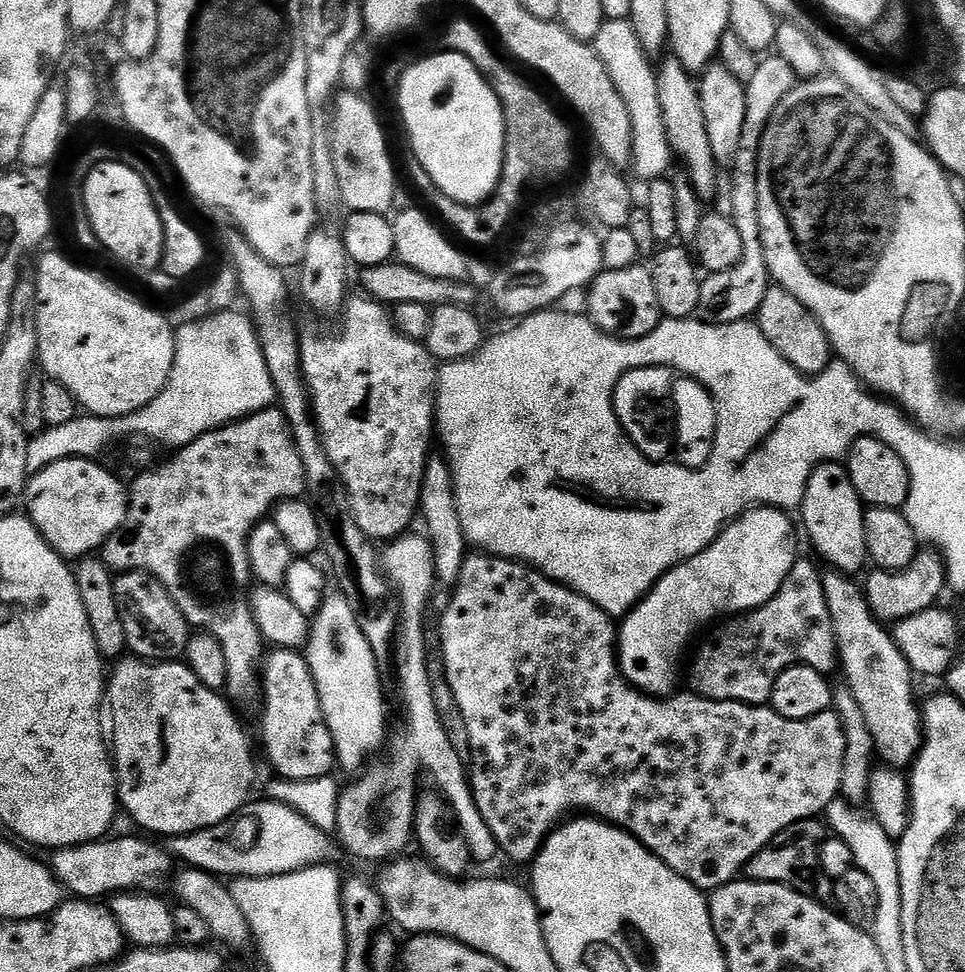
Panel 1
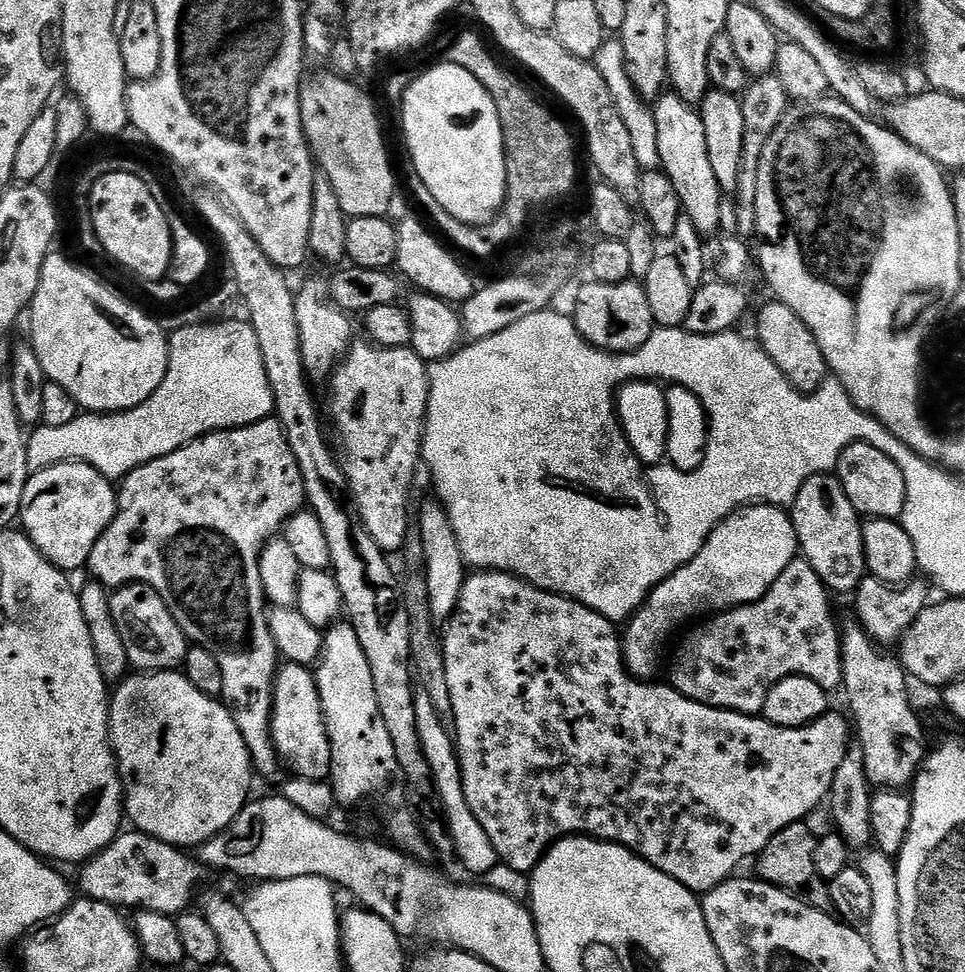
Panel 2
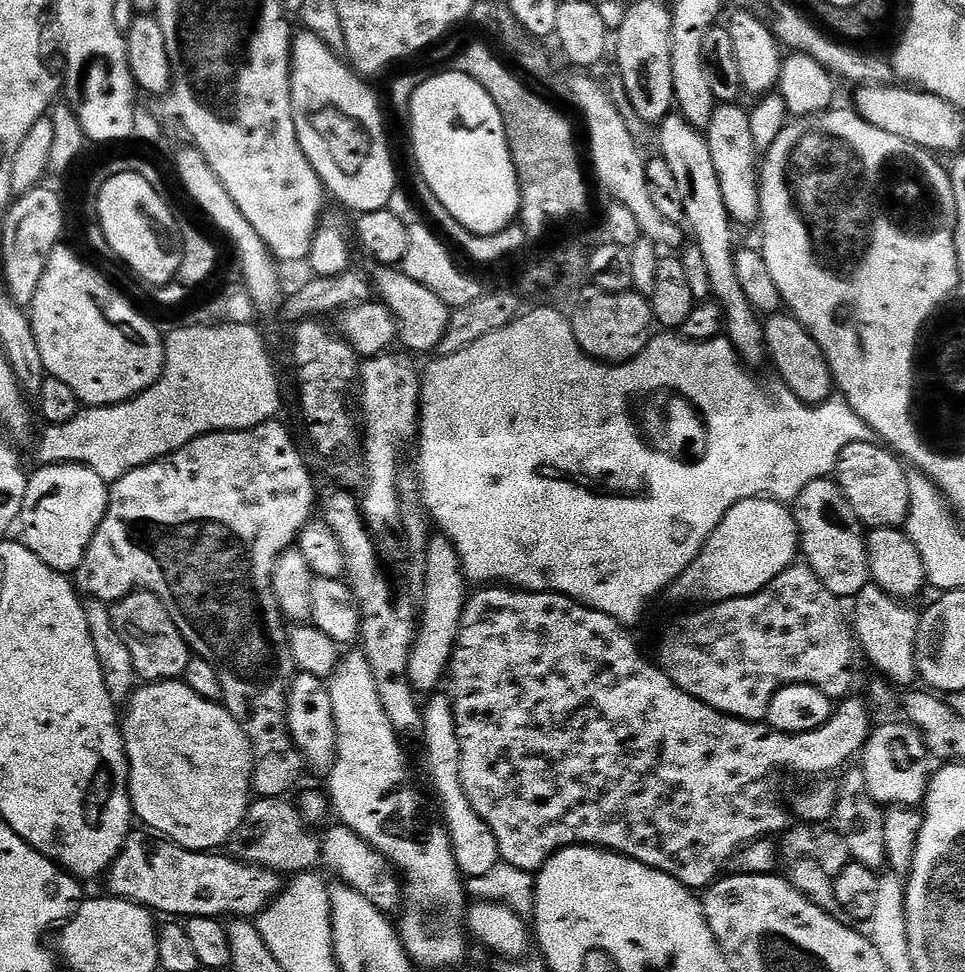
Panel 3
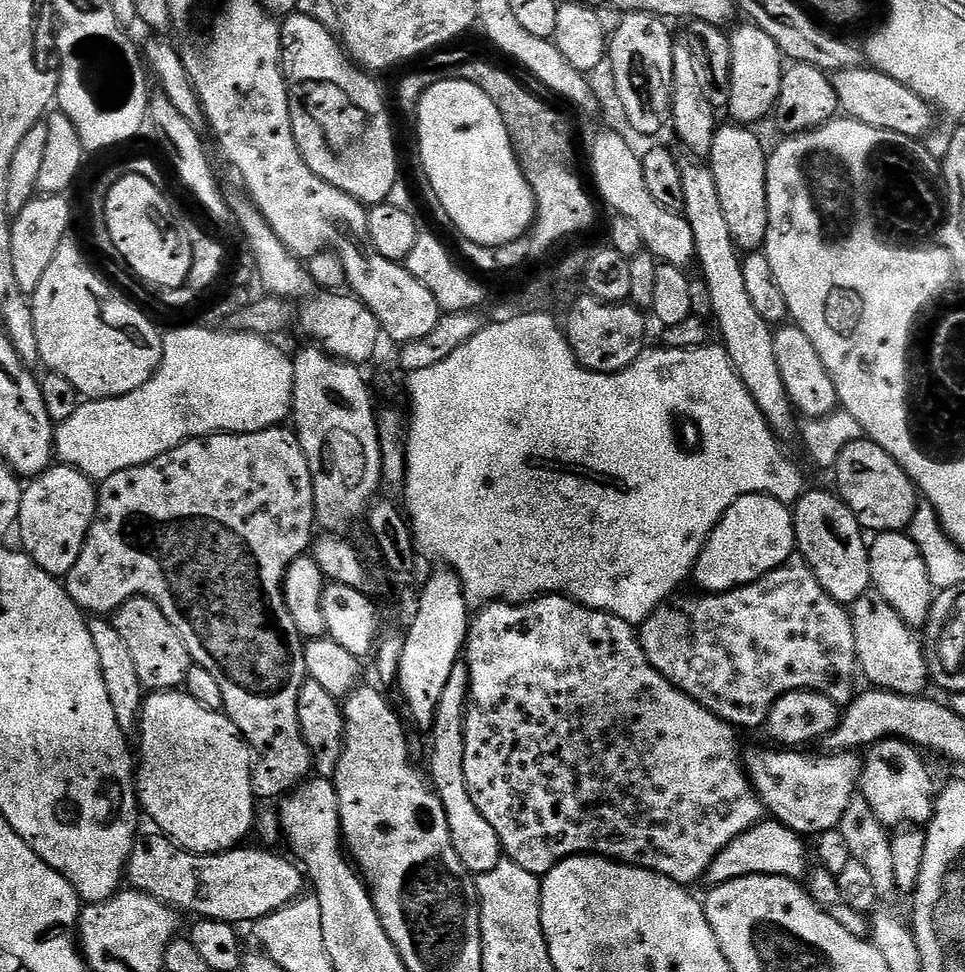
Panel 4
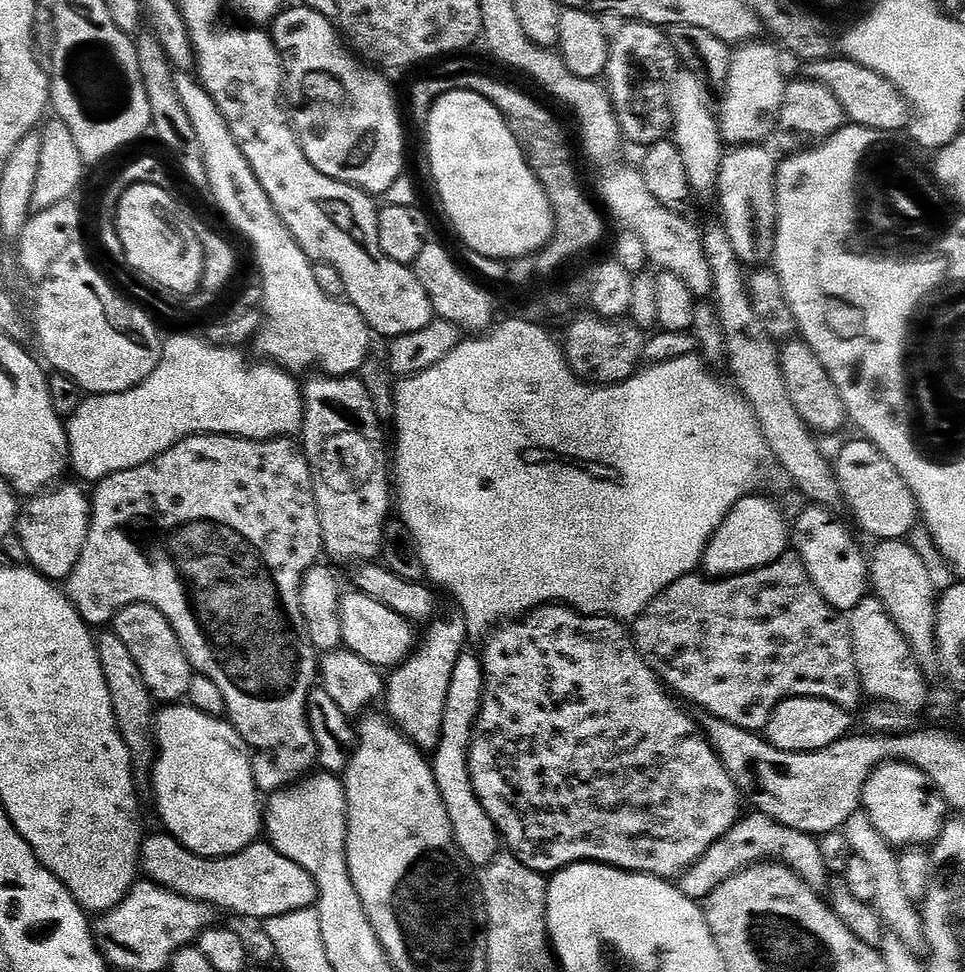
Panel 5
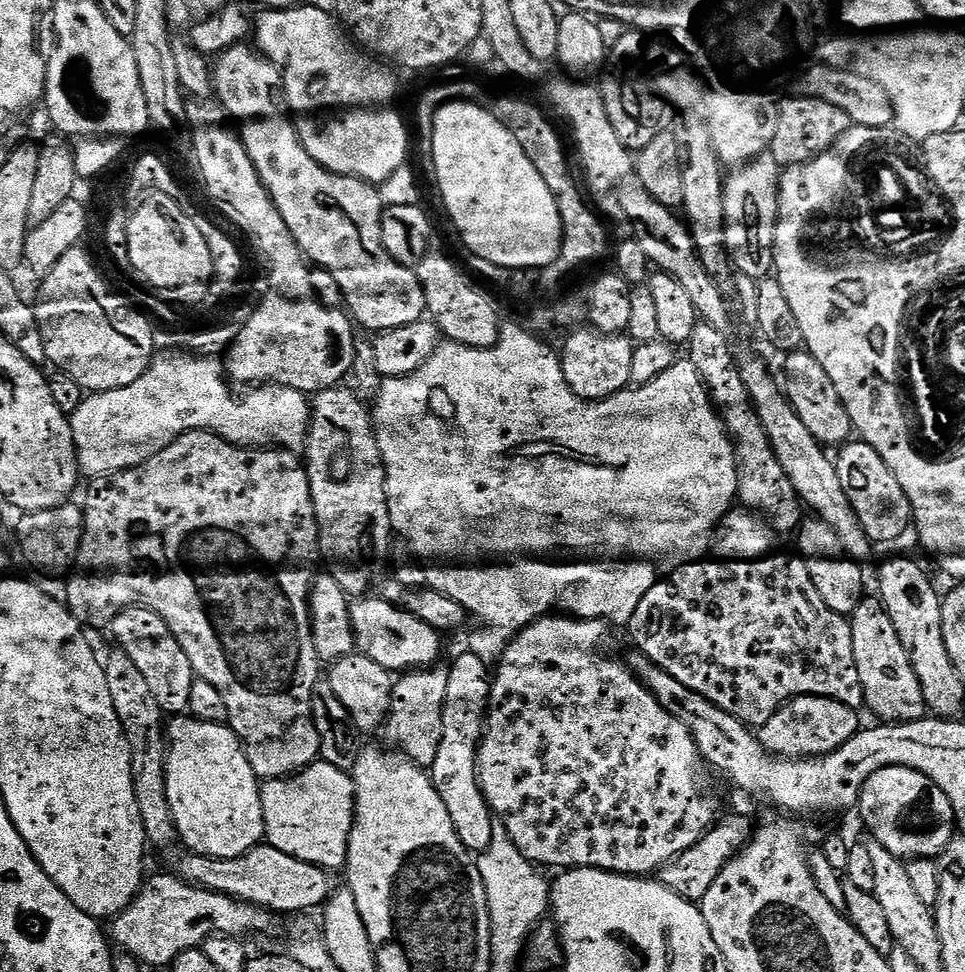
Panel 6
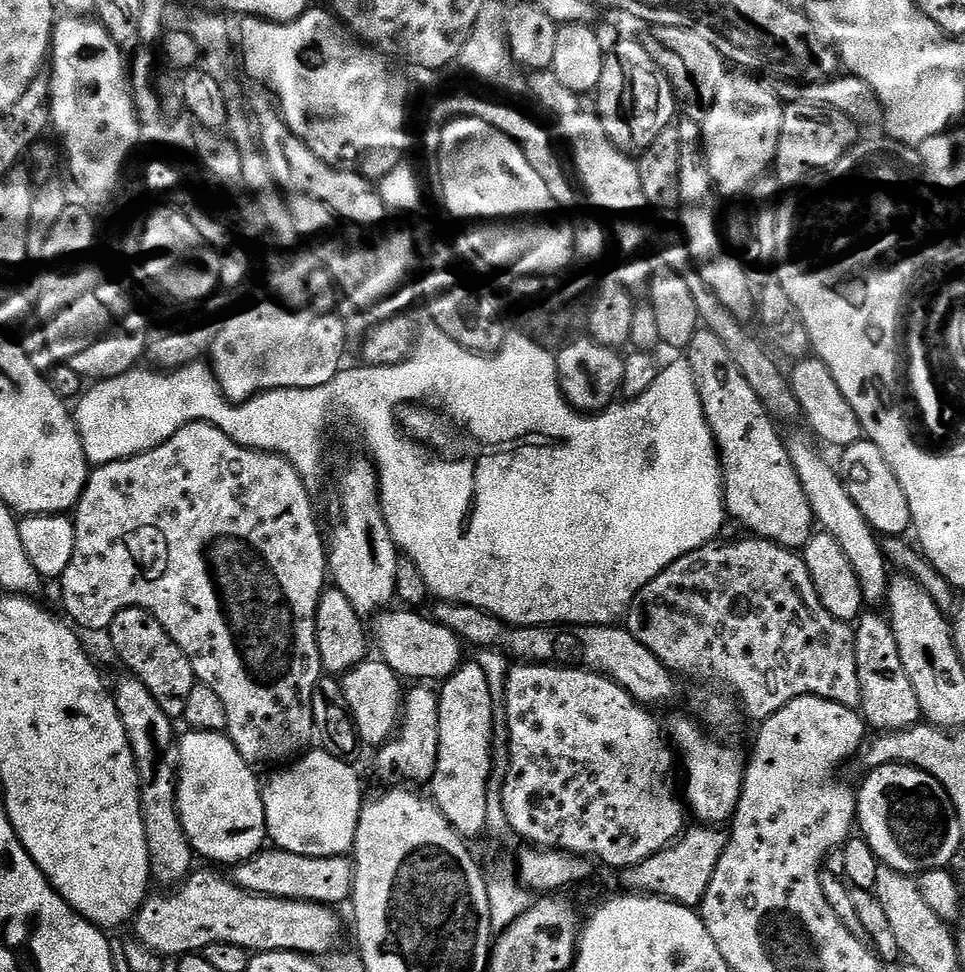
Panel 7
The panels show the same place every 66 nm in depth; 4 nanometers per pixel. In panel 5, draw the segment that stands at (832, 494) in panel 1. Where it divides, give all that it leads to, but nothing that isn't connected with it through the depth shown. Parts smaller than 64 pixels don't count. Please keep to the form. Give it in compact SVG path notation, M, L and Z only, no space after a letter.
M809 503L796 516L796 524L790 528L790 544L800 561L806 566L806 574L810 574L810 582L818 586L818 594L830 602L830 606L845 614L852 612L865 600L870 592L870 564L866 552L860 549L856 541L857 533L847 528L836 517L837 513L830 508Z

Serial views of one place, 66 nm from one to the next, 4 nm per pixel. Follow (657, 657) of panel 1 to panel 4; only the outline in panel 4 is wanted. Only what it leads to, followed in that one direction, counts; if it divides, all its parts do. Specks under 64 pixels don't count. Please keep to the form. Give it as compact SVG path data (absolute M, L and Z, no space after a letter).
M763 492L750 494L738 498L730 510L714 526L712 533L708 535L708 540L700 552L700 557L696 559L696 567L692 569L691 579L696 580L697 589L709 592L729 592L731 588L741 588L782 566L797 551L796 531L792 521L793 509L789 505L783 504L781 500L775 500L773 496L765 496Z

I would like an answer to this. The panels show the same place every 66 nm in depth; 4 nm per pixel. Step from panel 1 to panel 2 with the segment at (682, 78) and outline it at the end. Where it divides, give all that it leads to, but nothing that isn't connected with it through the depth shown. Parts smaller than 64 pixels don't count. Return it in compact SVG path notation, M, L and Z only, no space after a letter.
M665 91L654 104L654 122L658 126L658 154L660 168L674 182L683 215L694 222L701 234L716 232L722 227L722 206L725 193L720 190L718 174L710 163L710 150L706 146L706 126L699 111L683 100L677 92Z

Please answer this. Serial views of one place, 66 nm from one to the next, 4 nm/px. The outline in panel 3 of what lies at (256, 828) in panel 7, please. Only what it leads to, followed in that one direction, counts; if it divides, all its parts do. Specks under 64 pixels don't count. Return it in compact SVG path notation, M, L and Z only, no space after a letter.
M183 679L148 682L129 696L122 731L135 819L191 852L223 849L242 826L253 795L252 747L223 703L198 698Z

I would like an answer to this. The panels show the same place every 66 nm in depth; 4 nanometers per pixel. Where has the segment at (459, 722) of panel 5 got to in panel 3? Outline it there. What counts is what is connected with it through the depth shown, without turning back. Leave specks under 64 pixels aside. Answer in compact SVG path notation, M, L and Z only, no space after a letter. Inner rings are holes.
M436 694L427 701L424 713L424 746L426 757L432 763L432 780L436 783L436 792L440 795L440 800L444 803L444 816L448 835L452 838L452 848L456 852L456 861L461 873L465 877L482 876L489 874L499 866L501 861L498 842L474 814L474 806L466 798L466 790L462 790L462 778L460 777L460 747L458 746L458 734L456 733L456 716L452 712L453 701L447 695ZM448 819L448 820L447 820Z

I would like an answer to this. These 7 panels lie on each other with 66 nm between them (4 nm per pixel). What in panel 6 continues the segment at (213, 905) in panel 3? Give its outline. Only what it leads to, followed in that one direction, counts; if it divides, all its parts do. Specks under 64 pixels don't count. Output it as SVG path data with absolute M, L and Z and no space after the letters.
M261 842L250 849L246 855L238 858L218 858L212 856L197 856L195 854L184 854L180 860L178 875L187 884L195 888L205 888L218 894L226 894L235 900L241 900L247 904L253 904L259 908L267 908L273 914L279 912L296 912L292 914L308 914L311 908L319 909L327 904L329 896L334 891L334 885L327 871L310 862L302 862L298 858L290 858L290 854L282 854L282 850L275 848L273 844Z

